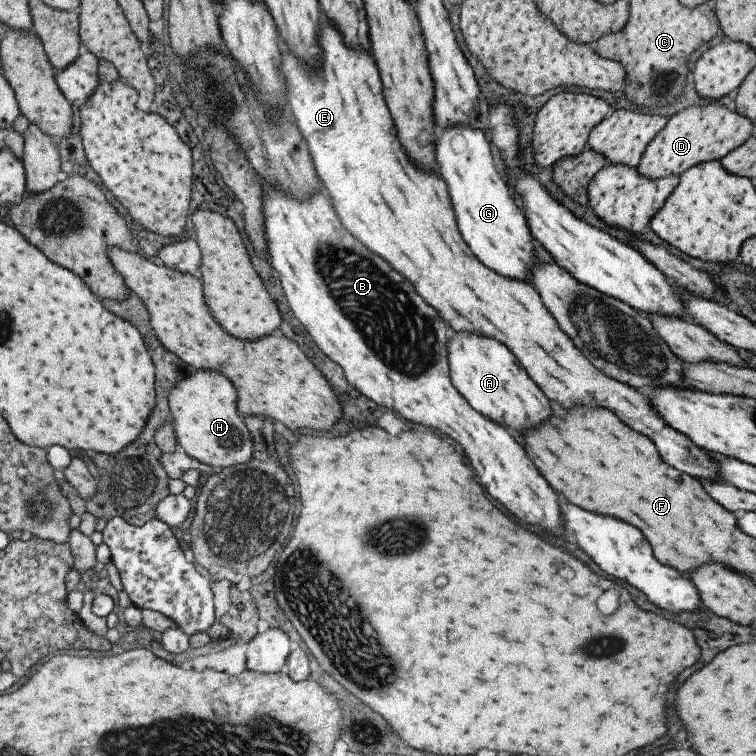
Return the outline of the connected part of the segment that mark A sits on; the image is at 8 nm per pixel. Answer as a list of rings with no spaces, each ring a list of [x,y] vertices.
[[[454,332],[453,338],[446,342],[447,362],[449,367],[449,376],[451,384],[461,393],[461,396],[467,401],[467,404],[480,412],[485,418],[488,418],[495,424],[503,425],[515,436],[520,437],[526,431],[533,429],[533,424],[541,424],[543,420],[549,418],[549,402],[543,396],[543,392],[525,376],[525,370],[517,364],[515,356],[499,342],[487,340],[487,338],[477,336],[477,334],[464,332]]]

